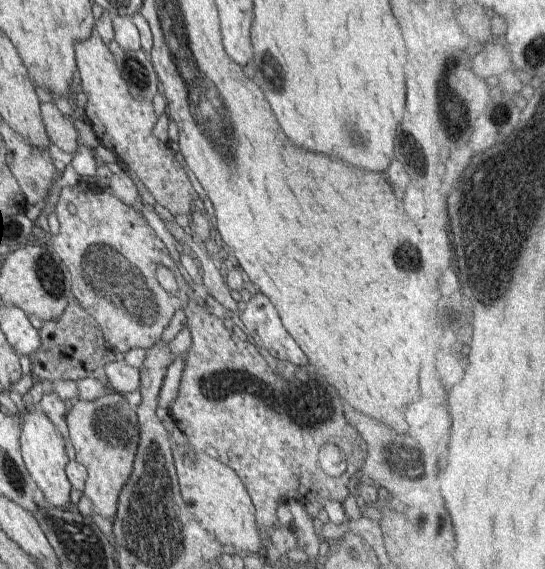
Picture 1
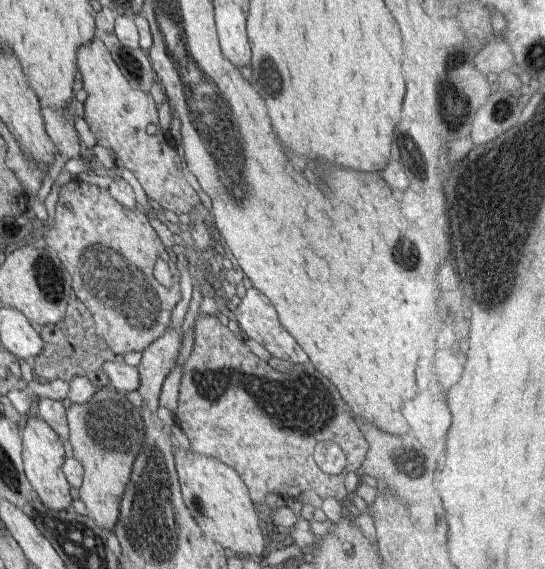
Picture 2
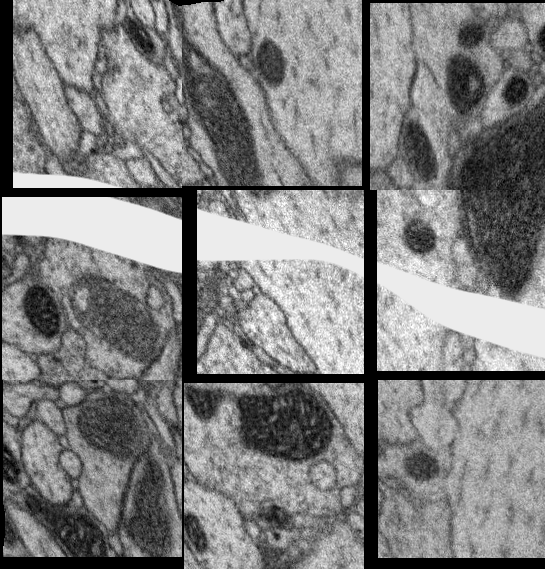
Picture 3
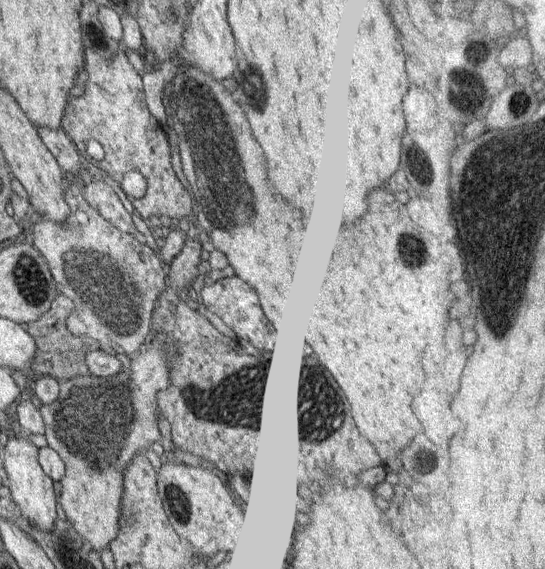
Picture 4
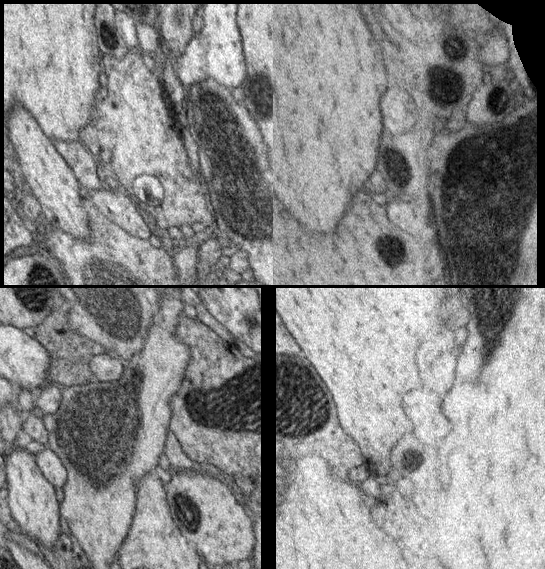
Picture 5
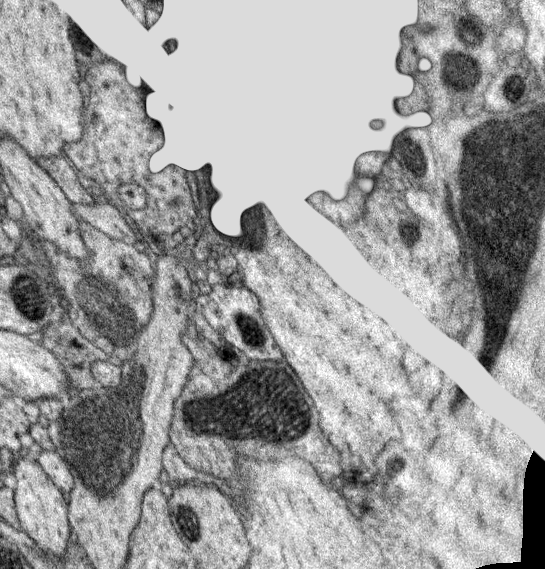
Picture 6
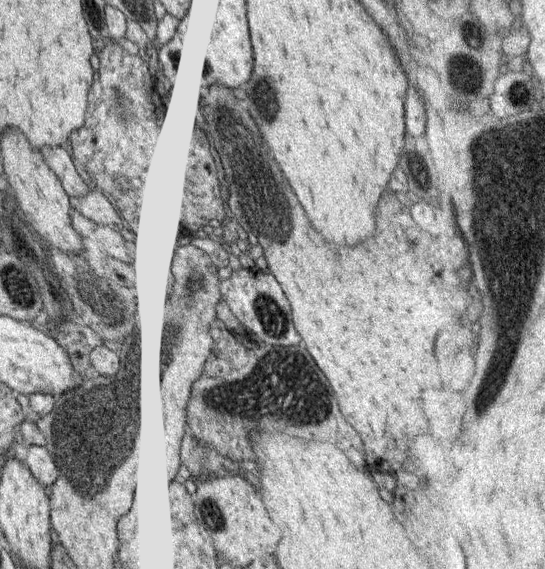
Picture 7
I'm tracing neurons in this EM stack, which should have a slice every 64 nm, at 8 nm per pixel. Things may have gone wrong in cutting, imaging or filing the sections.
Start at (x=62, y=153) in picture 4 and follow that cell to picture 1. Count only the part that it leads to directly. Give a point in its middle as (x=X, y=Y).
(x=62, y=131)

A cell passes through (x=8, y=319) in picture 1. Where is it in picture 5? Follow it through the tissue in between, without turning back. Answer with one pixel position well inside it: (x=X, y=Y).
(x=7, y=350)

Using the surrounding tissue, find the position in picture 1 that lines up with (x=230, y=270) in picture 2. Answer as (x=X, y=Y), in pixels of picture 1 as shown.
(x=230, y=270)

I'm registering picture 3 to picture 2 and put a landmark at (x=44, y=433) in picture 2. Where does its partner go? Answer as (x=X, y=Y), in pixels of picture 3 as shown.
(x=43, y=430)

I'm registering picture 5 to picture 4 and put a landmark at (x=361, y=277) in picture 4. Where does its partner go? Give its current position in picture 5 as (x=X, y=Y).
(x=340, y=277)

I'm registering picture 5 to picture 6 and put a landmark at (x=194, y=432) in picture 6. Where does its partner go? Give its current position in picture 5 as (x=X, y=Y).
(x=194, y=422)

